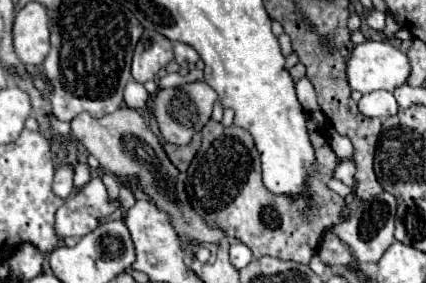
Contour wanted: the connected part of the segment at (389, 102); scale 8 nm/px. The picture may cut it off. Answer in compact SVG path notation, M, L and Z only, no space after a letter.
M373 91L373 93L367 93L361 97L359 111L365 117L385 119L385 117L391 117L397 113L397 101L395 101L393 93L389 93L389 91Z

